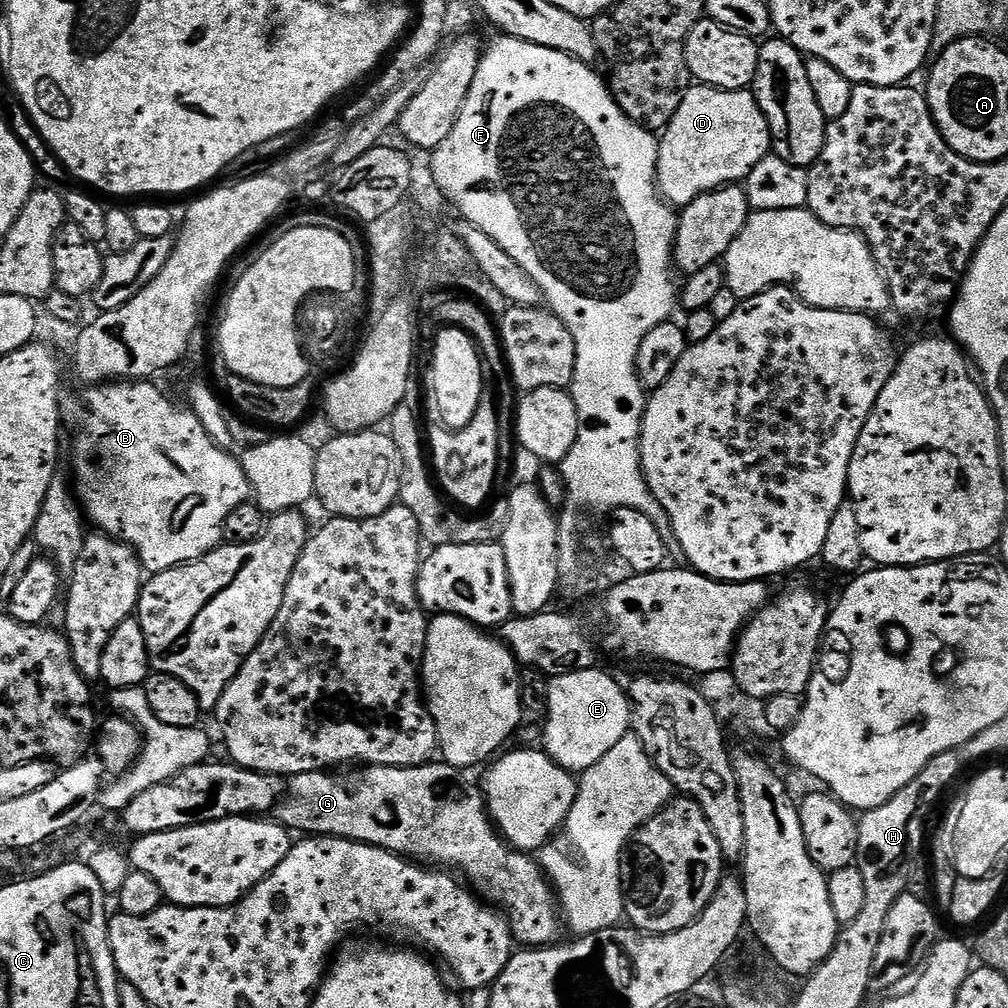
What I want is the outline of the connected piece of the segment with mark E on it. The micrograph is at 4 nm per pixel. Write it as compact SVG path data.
M600 666L564 672L561 676L551 677L548 686L548 722L542 726L543 751L567 772L583 774L587 768L594 766L594 762L606 758L606 754L610 754L610 750L614 750L614 746L618 746L618 742L622 742L622 738L629 735L632 726L632 702L628 698L625 685L620 685L610 673L603 672Z

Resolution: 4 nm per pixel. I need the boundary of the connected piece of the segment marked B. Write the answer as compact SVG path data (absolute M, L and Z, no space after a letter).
M138 380L135 382L109 382L97 384L91 390L84 390L81 396L72 396L63 401L62 424L65 429L72 428L72 480L74 495L87 519L96 523L95 527L107 536L128 544L135 550L149 573L165 572L179 564L188 564L205 556L207 552L213 552L220 547L224 540L224 523L226 518L237 506L249 503L253 495L253 489L244 473L241 461L229 449L220 448L206 434L202 422L192 412L191 407L183 403L175 404L156 382Z

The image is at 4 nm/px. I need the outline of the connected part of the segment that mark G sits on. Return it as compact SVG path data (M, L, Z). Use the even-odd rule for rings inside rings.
M433 762L431 764L423 764L422 766L414 766L413 768L399 768L398 766L374 764L365 767L363 770L348 770L345 772L348 772L345 776L336 776L340 774L329 774L327 771L321 770L319 772L303 772L302 774L291 777L286 784L284 799L281 800L274 809L274 819L276 823L284 825L285 828L296 834L341 836L347 840L357 840L363 844L373 844L379 848L385 848L391 852L396 852L399 856L407 856L417 862L423 862L428 866L443 866L448 870L457 870L456 868L460 868L461 873L459 872L459 875L463 877L487 903L502 910L504 915L507 916L508 925L512 928L512 935L517 945L527 946L528 948L547 948L555 945L557 941L559 941L556 939L560 936L562 916L558 911L558 897L546 875L545 869L543 867L539 868L539 866L532 861L535 859L533 859L529 853L522 852L520 849L512 847L512 845L500 835L496 825L492 823L492 817L488 815L488 806L483 791L481 791L477 785L475 788L475 786L464 777L467 775L465 775L461 769L451 768L448 764L443 762Z

